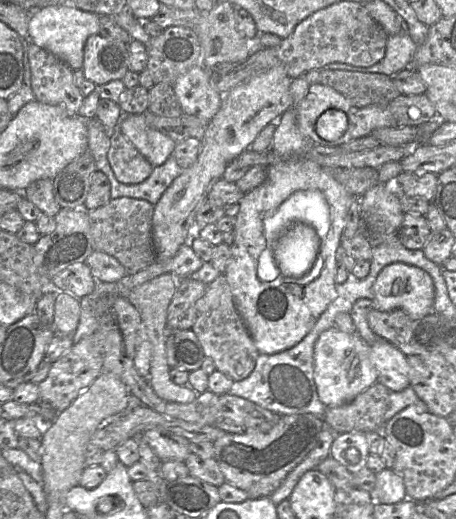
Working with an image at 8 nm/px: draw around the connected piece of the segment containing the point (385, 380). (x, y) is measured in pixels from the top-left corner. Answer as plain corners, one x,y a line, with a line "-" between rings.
377,341
370,346
370,360
377,371
377,382
390,391
400,392
410,386
407,356
388,341

